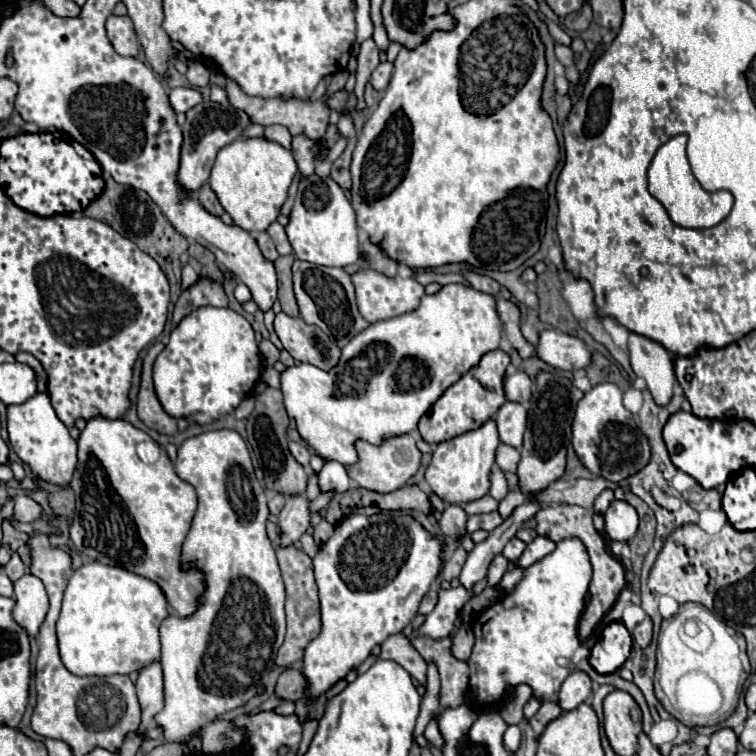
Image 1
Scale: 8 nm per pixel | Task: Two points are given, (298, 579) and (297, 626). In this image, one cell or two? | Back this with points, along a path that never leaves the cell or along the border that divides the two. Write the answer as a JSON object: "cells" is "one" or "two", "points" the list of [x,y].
{"cells":"one","points":[[299,619]]}

